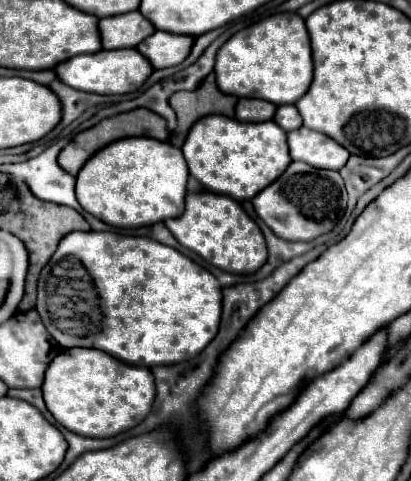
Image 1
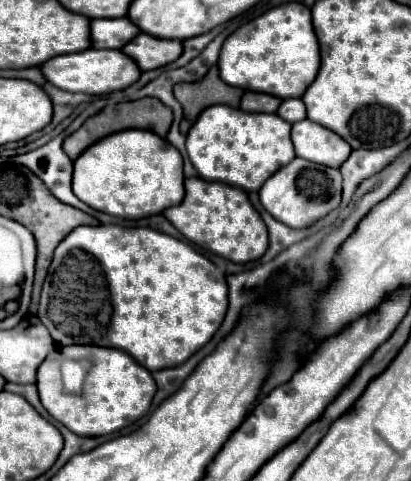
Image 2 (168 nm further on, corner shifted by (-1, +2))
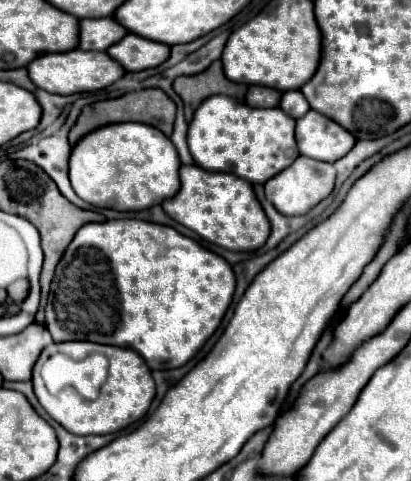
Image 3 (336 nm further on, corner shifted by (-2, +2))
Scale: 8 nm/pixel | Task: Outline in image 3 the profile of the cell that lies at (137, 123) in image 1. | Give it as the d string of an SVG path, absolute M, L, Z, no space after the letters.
M148 88L148 90L138 90L132 94L126 94L122 98L116 100L104 100L104 102L96 102L90 104L82 110L78 122L74 124L74 128L70 130L70 146L74 146L80 138L84 138L86 134L106 126L106 124L118 124L118 122L142 122L148 126L158 128L160 132L164 132L166 136L172 134L172 124L174 124L174 114L176 114L176 104L160 90L160 88Z

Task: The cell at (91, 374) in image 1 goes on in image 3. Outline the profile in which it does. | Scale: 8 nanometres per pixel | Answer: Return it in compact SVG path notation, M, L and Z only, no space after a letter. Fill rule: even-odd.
M62 342L62 344L50 344L44 348L44 352L40 354L38 362L34 364L34 376L32 376L32 384L34 384L34 392L38 402L42 404L42 408L58 422L62 424L68 432L74 434L112 434L118 430L124 430L126 426L134 424L136 420L140 420L150 404L152 398L156 394L154 390L154 380L150 374L150 368L146 368L146 362L142 360L142 356L138 356L134 350L130 348L118 348L118 346L102 346L102 344L94 344L94 342ZM94 352L100 352L104 356L108 356L110 360L110 372L108 372L108 380L104 382L100 396L96 400L84 400L84 396L72 388L66 386L60 392L52 394L48 390L48 376L44 376L46 372L50 372L50 360L56 360L56 354L66 354L70 358L86 358Z

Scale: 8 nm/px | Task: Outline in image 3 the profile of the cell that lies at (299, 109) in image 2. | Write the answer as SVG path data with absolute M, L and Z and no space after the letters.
M298 90L298 92L284 92L282 102L280 102L280 108L282 108L288 116L292 116L292 118L300 118L300 116L304 116L304 114L310 110L310 106L308 106L308 102L306 102L306 98L302 96L300 90Z

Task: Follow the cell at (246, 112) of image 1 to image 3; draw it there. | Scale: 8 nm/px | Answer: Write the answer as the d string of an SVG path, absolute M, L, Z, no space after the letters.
M248 88L246 104L254 108L274 108L280 104L282 92L274 92L274 88Z

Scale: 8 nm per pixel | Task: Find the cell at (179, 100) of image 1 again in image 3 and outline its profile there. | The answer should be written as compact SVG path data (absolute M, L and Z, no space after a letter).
M216 60L210 68L206 68L204 72L200 72L196 76L176 78L174 80L174 92L182 98L184 114L186 114L186 120L190 122L196 108L204 100L208 100L210 96L224 94L224 96L230 96L230 98L236 98L242 102L244 94L246 94L246 86L228 82L224 78L224 72L222 72L222 62Z

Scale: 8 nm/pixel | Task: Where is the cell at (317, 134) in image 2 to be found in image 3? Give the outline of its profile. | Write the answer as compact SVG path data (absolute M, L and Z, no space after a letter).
M310 110L296 120L296 144L302 156L336 162L354 148L356 140L334 120Z

